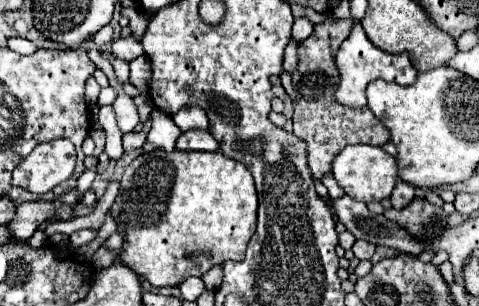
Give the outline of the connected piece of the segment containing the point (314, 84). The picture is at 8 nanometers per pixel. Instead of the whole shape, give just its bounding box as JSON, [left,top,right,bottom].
[292,16,390,180]

